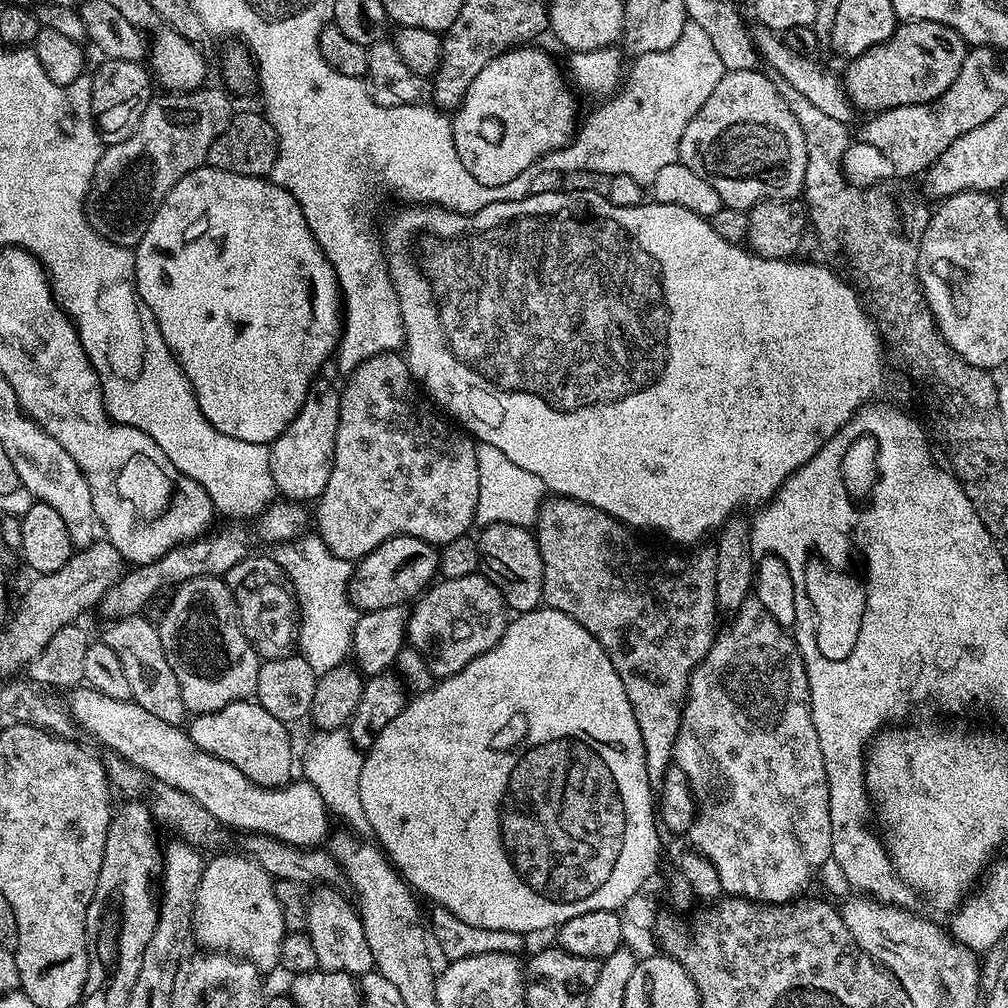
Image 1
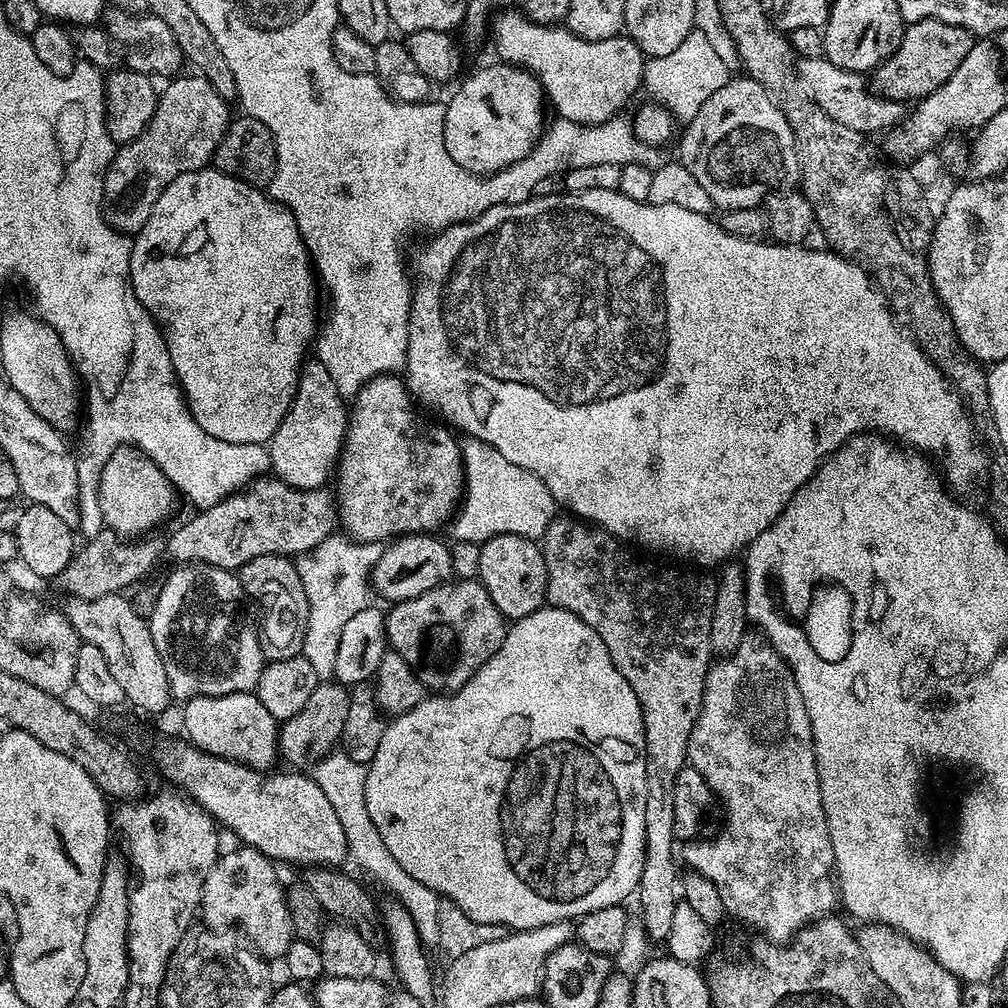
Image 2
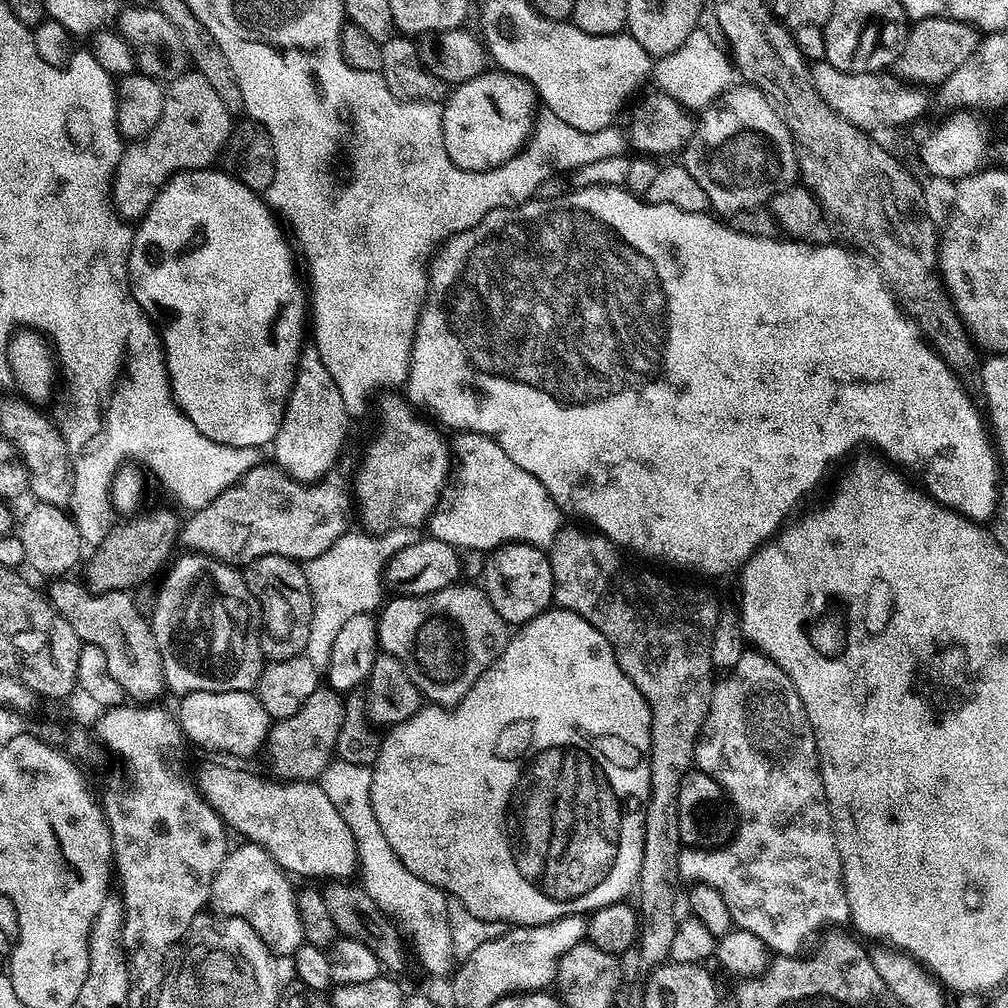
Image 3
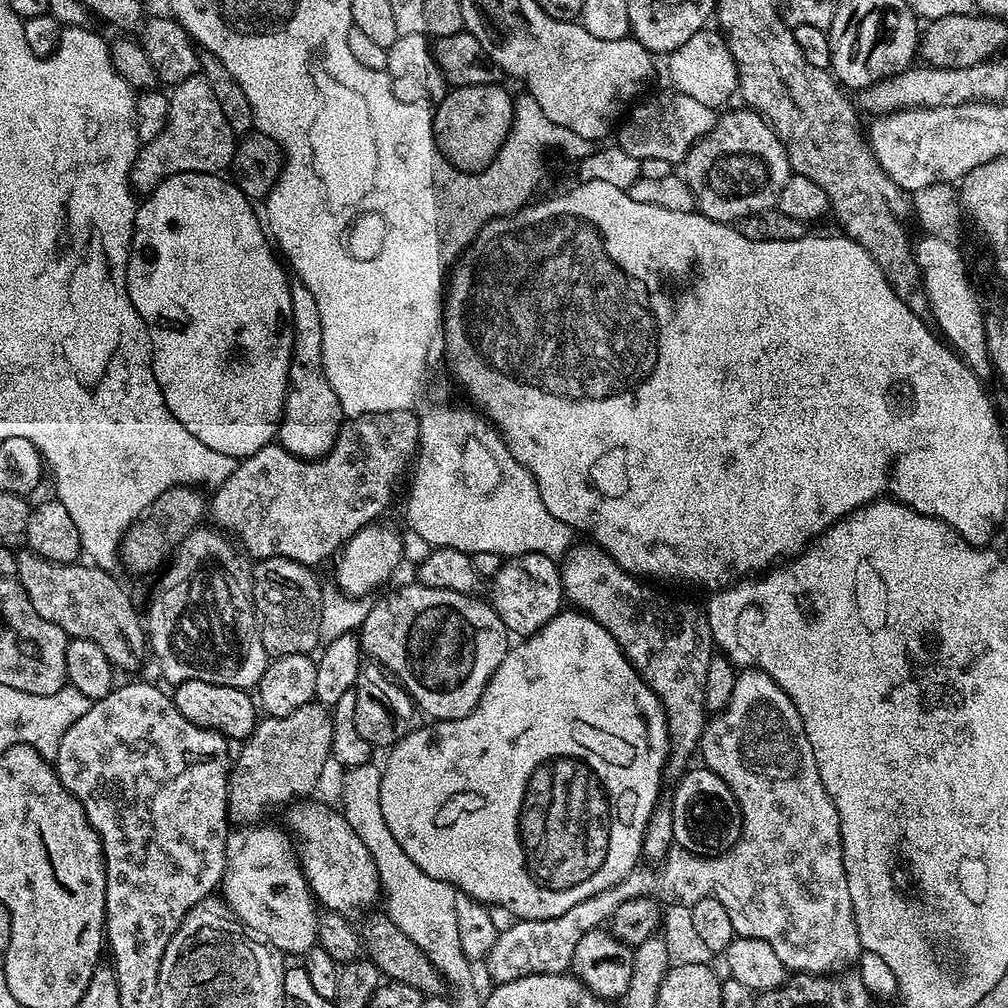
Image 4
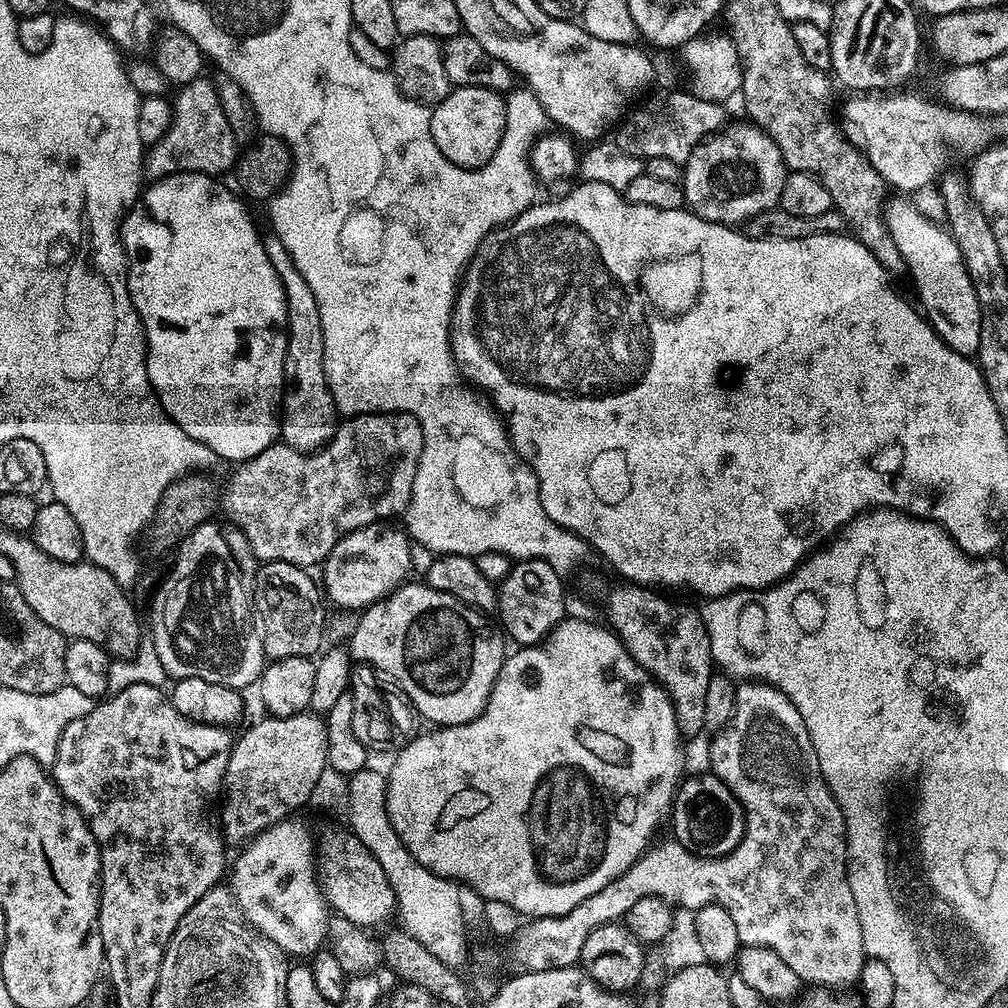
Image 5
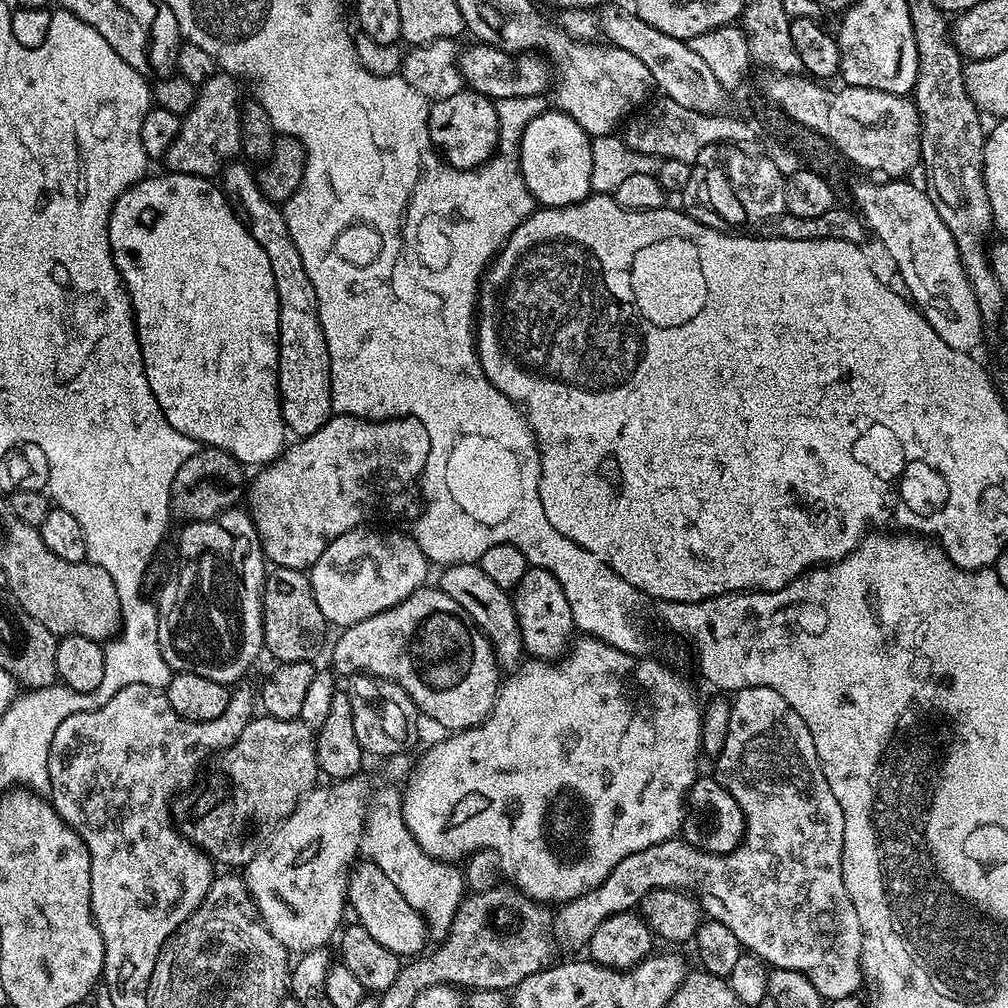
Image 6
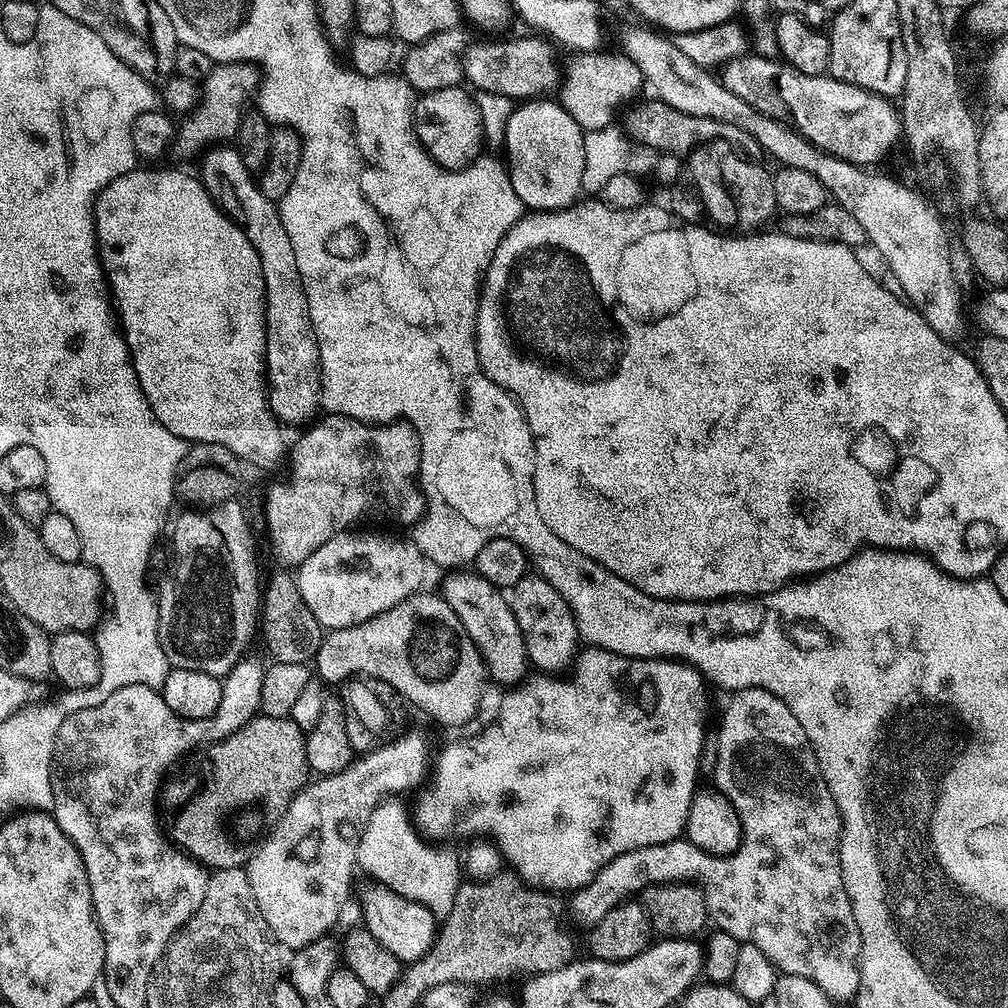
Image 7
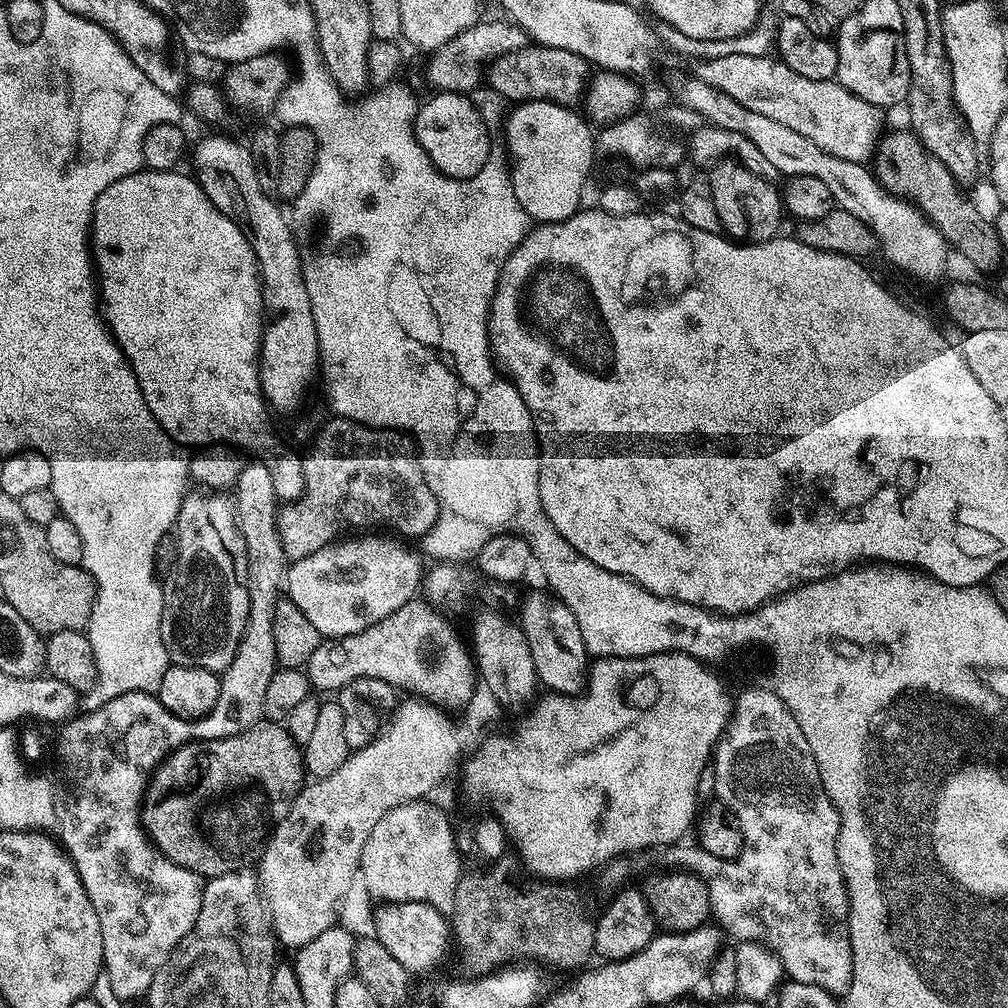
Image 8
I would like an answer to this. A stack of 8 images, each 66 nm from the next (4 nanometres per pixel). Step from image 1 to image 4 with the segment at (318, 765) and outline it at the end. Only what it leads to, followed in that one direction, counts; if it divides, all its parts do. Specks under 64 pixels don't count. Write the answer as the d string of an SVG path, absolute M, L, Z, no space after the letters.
M369 762L343 773L344 781L340 784L340 800L344 803L342 815L350 830L362 838L362 846L370 850L374 866L378 866L380 891L383 899L388 899L386 915L392 919L394 926L398 926L398 930L402 930L402 934L406 934L406 938L410 938L410 942L414 942L414 946L418 946L418 950L422 950L422 954L426 954L426 958L430 958L430 962L434 962L451 987L453 984L462 995L468 996L472 992L473 965L463 953L458 934L457 889L418 870L406 850L398 846L394 834L390 834L390 826L386 826L386 818L382 818L382 771L374 765Z

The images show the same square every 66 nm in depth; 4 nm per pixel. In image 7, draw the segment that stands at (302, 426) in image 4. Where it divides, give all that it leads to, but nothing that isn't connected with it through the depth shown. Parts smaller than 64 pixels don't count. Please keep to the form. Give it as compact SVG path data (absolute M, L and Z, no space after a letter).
M232 146L209 147L199 161L198 176L221 210L250 238L250 246L254 246L260 259L268 322L264 351L268 406L281 425L307 425L317 415L316 408L318 412L321 407L321 375L320 341L310 322L304 279L298 270L298 258L294 258L294 246L290 246L290 234L286 234L286 226L282 226L279 207L260 189L243 155L235 147L228 147Z

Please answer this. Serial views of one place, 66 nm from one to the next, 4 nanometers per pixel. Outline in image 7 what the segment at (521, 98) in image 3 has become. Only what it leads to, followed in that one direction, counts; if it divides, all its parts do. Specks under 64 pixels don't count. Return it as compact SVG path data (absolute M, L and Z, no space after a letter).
M463 87L443 88L433 92L425 92L419 97L418 103L414 108L414 127L416 136L420 139L420 144L444 168L459 170L467 168L472 161L481 155L480 146L484 138L482 134L482 116L475 104L471 100L471 91L463 92Z

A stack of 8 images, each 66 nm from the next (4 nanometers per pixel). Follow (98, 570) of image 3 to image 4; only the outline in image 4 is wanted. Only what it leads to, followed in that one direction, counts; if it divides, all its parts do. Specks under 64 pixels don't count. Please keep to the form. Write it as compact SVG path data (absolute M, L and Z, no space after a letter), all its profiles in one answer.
M177 486L163 492L143 518L130 525L120 541L119 559L132 572L152 572L164 559L175 553L180 543L196 528L201 527L206 516L206 500L200 497L196 486Z

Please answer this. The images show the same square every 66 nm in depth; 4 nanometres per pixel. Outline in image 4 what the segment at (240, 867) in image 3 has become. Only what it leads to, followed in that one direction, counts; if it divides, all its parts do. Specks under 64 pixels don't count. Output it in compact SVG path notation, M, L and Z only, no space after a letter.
M253 827L240 849L231 853L224 869L222 898L232 907L234 915L275 951L307 954L318 944L317 901L289 837L276 828L264 827Z

